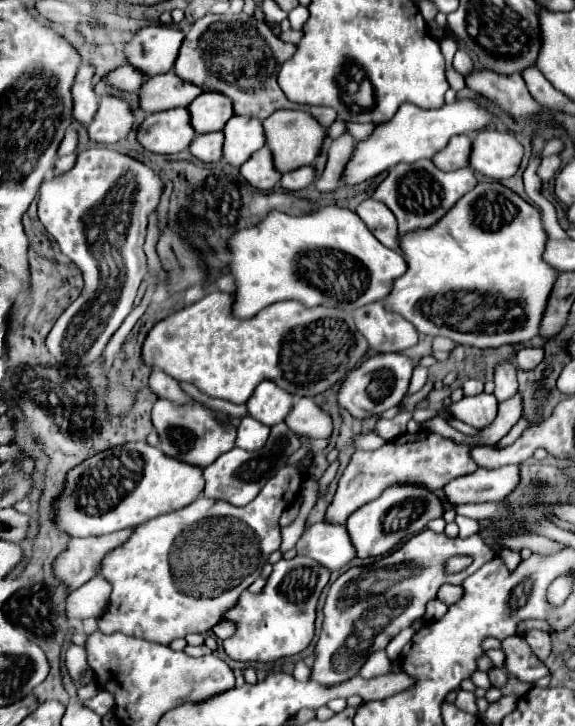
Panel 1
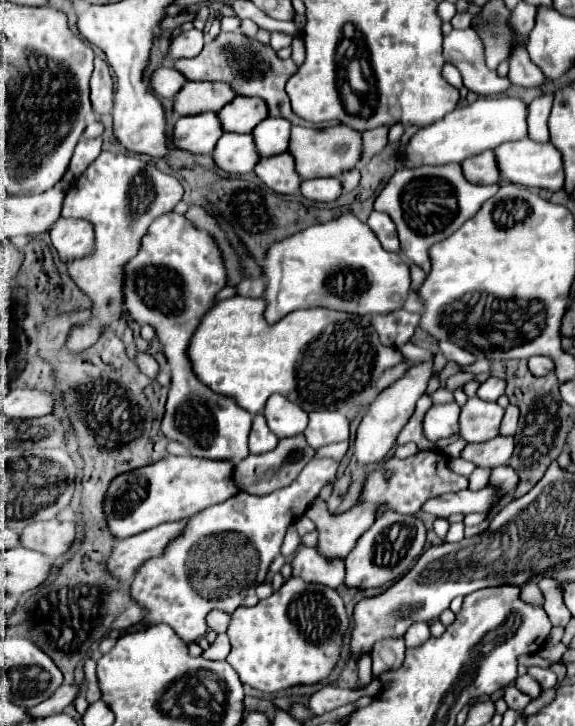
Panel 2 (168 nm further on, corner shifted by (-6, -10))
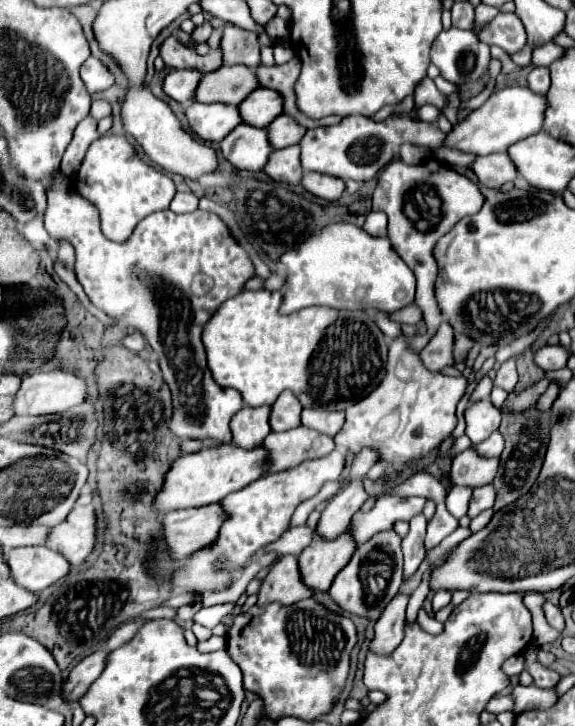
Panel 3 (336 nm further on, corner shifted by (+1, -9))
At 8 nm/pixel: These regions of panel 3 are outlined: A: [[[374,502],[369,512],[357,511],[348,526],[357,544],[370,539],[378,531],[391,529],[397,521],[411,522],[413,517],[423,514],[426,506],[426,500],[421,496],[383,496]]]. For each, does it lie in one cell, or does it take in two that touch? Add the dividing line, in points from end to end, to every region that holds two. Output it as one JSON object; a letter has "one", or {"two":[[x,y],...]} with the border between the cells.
{"A":"one"}

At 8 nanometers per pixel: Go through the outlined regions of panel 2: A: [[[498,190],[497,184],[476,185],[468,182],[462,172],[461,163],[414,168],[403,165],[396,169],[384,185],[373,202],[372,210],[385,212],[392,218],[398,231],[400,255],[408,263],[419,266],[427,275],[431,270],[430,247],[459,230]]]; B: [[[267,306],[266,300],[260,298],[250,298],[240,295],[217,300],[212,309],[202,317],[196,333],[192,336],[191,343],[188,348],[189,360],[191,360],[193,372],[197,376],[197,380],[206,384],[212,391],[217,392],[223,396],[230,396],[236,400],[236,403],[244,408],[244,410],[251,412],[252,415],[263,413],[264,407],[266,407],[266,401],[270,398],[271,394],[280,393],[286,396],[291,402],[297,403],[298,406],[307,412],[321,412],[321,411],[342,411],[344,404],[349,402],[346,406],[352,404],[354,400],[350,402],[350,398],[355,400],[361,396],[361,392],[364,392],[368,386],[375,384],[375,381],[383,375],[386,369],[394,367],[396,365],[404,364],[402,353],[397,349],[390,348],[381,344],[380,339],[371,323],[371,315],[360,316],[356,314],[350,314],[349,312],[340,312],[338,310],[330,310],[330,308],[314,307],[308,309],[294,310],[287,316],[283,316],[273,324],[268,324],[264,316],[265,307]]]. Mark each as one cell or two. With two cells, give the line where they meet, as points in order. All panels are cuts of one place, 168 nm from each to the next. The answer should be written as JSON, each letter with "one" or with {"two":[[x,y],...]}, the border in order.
{"A":"one","B":"one"}

